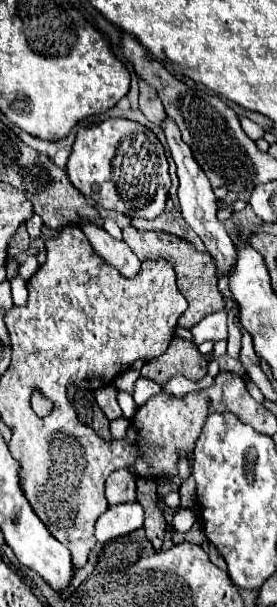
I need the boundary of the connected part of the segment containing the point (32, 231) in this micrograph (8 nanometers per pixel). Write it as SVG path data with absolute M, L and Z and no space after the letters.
M32 215L30 219L26 219L26 221L24 221L24 225L26 225L26 231L28 231L28 235L30 235L32 239L40 237L40 229L42 229L42 221L40 221L40 217L38 217L38 215Z

